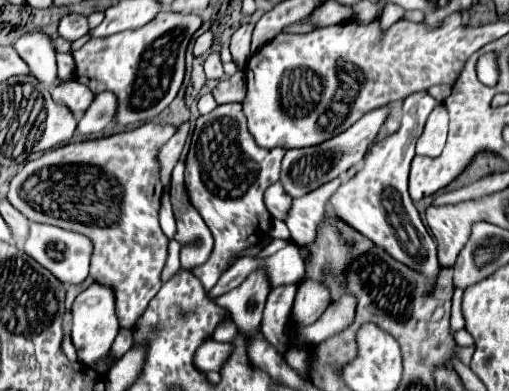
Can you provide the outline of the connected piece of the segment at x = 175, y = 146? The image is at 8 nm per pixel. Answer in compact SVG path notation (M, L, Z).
M181 124L179 130L175 132L175 136L165 142L159 152L157 152L157 162L159 162L159 172L161 172L161 182L165 188L169 188L169 180L171 180L171 170L175 166L175 162L179 160L181 156L181 150L183 150L183 144L185 144L185 138L189 134L189 124Z

